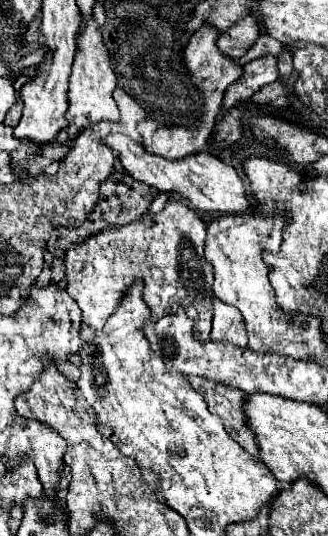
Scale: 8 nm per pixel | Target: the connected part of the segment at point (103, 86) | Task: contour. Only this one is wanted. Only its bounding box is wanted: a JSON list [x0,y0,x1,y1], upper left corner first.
[65,17,119,139]

